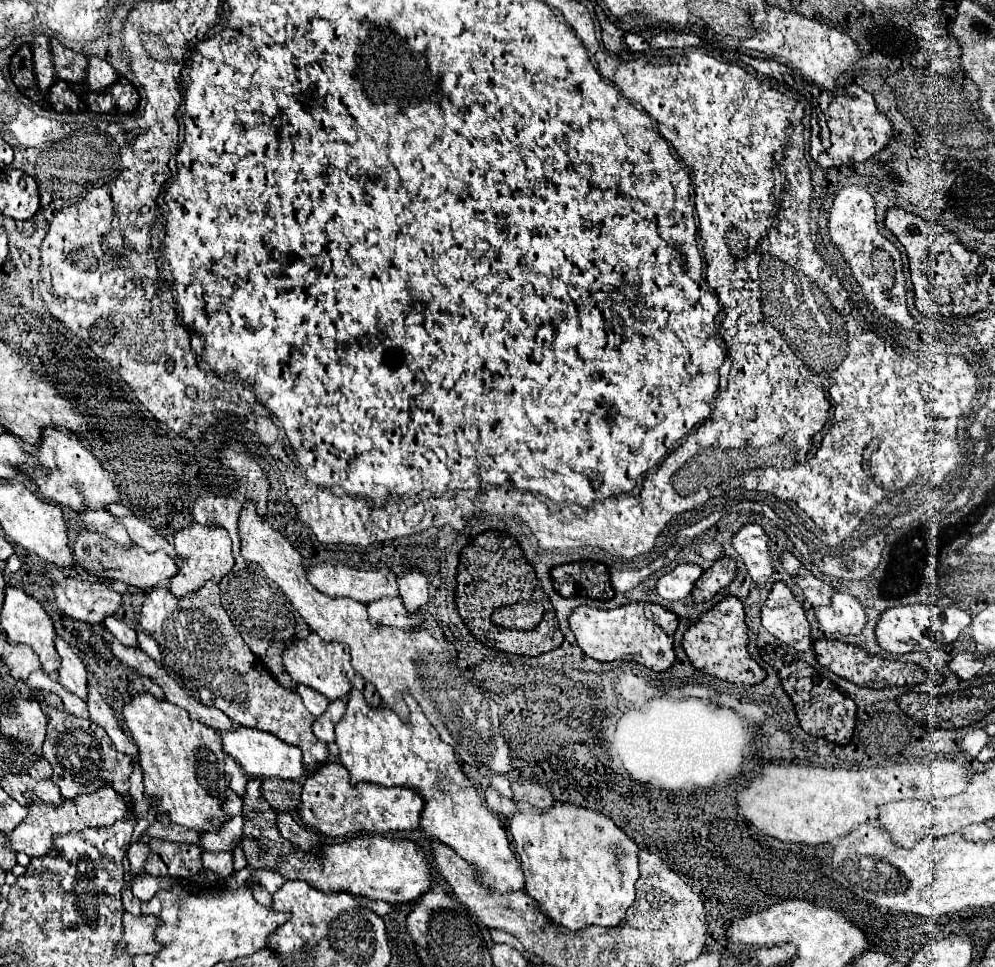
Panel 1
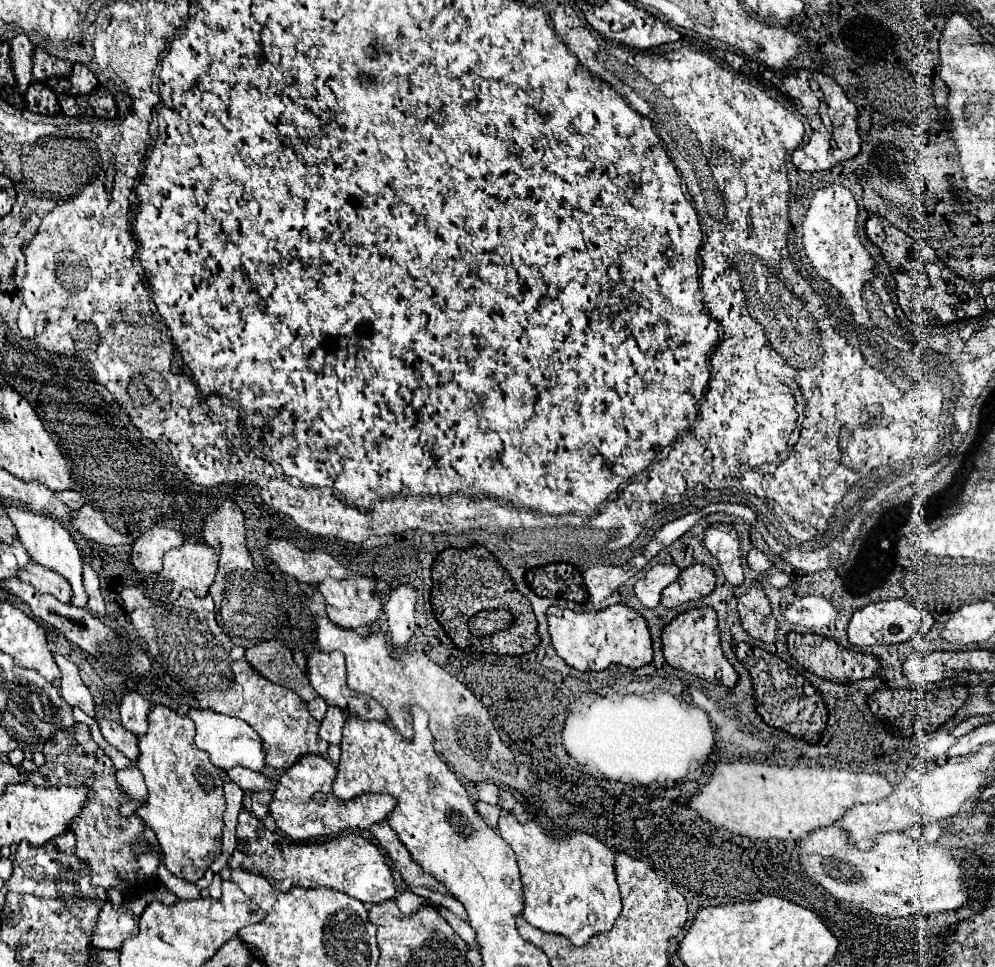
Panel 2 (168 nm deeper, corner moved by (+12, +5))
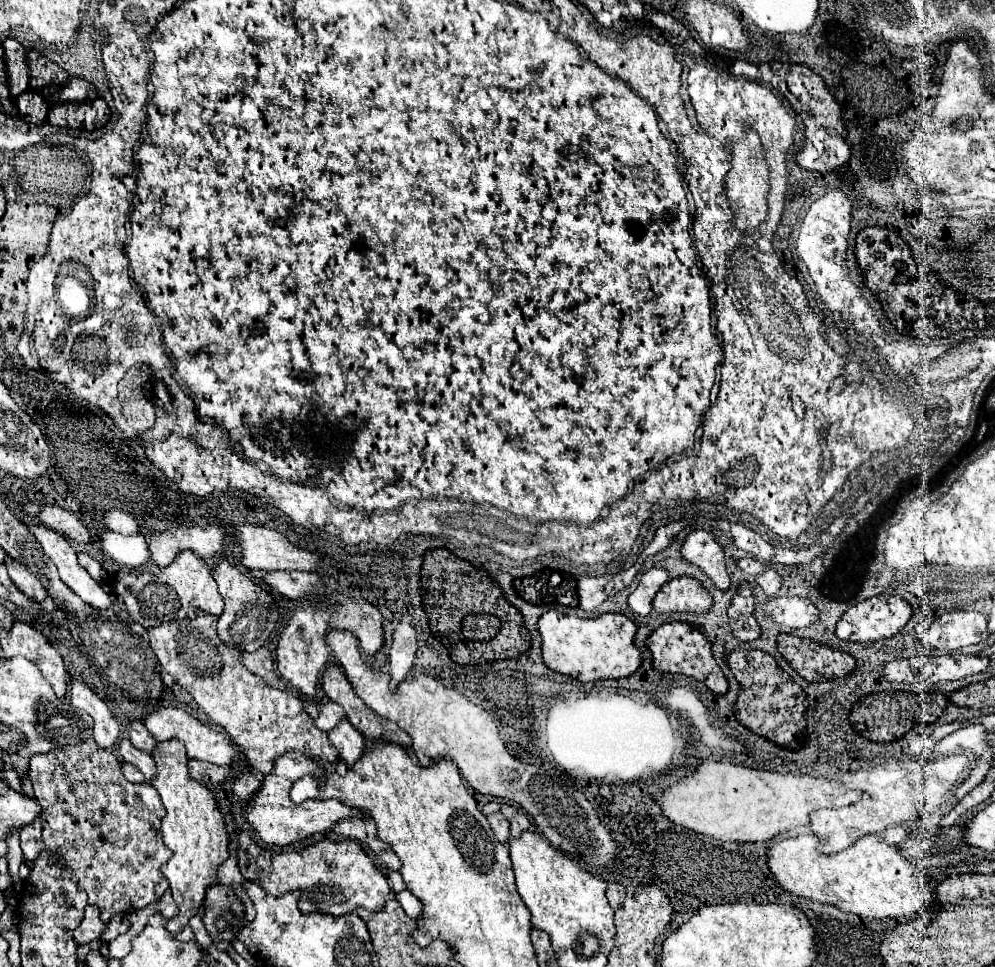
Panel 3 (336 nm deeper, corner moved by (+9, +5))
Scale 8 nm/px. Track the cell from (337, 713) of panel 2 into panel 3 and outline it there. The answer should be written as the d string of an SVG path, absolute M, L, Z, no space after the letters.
M344 720L342 724L338 724L338 728L334 728L334 732L328 732L330 742L336 746L338 756L348 764L354 766L356 760L364 754L366 750L366 742L364 736L348 724L348 720Z

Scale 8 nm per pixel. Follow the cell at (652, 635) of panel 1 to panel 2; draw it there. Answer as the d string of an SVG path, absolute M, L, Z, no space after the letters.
M613 604L599 612L575 612L551 606L547 610L547 620L555 652L577 670L603 670L611 662L639 668L653 660L647 620L627 604Z

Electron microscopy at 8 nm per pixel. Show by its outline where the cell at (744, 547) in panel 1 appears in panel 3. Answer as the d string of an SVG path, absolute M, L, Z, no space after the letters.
M694 530L686 536L680 548L680 558L698 566L720 590L728 590L730 576L724 564L724 550L710 532Z

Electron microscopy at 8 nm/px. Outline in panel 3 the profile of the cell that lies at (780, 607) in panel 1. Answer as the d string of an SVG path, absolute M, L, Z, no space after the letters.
M740 582L738 590L728 606L728 622L734 638L742 642L752 642L760 636L760 626L754 618L754 596L748 582Z

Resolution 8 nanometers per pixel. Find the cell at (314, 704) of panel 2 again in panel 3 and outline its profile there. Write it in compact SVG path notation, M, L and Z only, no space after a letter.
M326 702L322 708L320 708L320 716L316 720L316 726L324 732L330 732L334 730L342 720L346 720L346 712L342 706L334 704L334 702Z

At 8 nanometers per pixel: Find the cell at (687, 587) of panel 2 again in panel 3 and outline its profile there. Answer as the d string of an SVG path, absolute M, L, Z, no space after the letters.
M674 578L666 582L652 600L652 608L660 614L672 612L706 612L712 606L710 594L700 586L696 578Z

